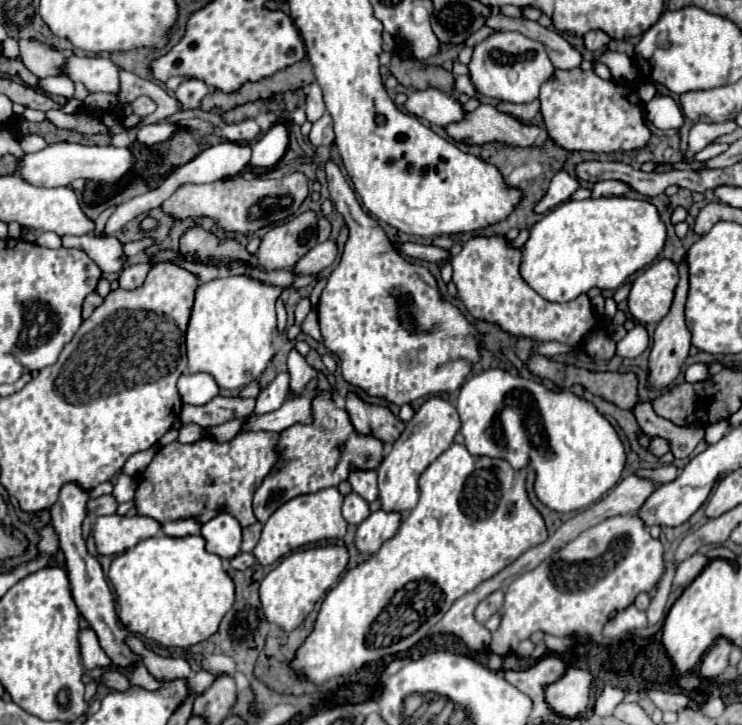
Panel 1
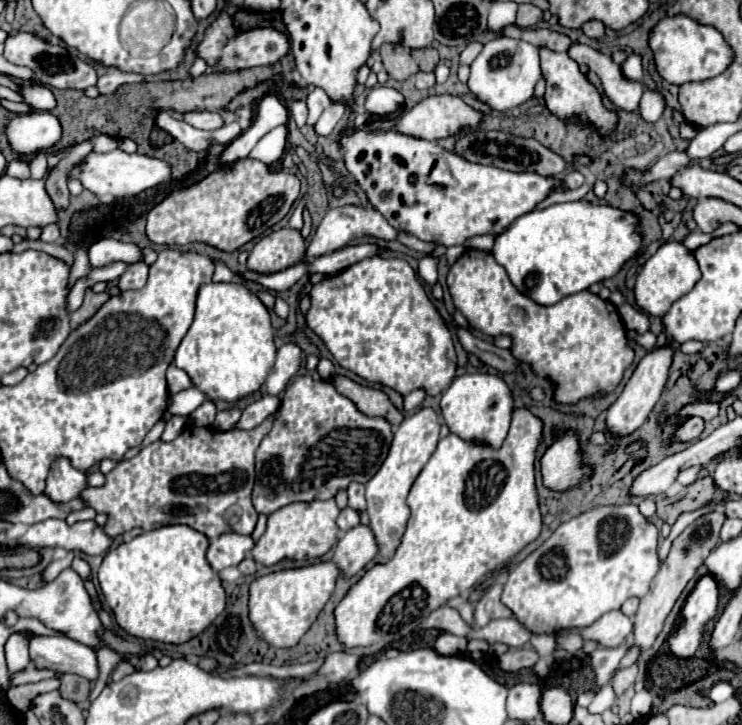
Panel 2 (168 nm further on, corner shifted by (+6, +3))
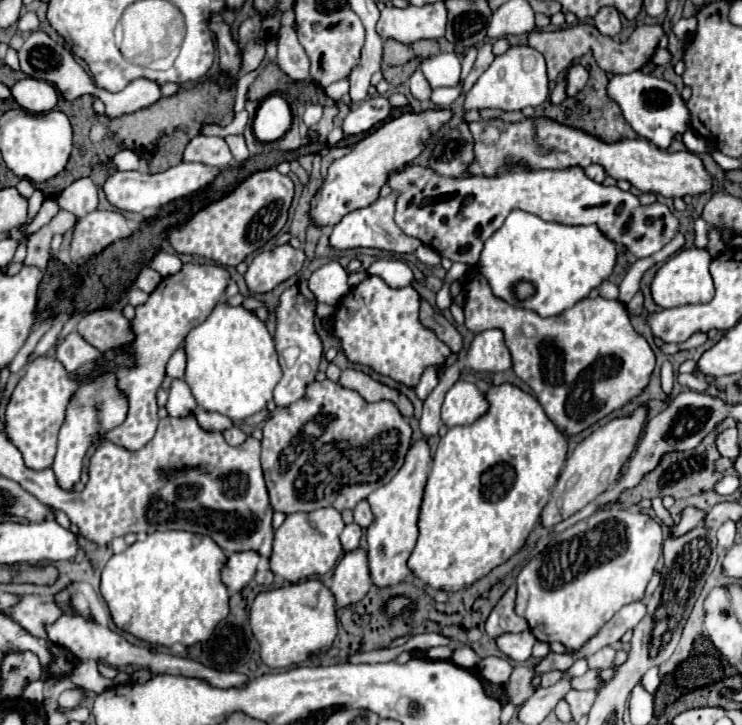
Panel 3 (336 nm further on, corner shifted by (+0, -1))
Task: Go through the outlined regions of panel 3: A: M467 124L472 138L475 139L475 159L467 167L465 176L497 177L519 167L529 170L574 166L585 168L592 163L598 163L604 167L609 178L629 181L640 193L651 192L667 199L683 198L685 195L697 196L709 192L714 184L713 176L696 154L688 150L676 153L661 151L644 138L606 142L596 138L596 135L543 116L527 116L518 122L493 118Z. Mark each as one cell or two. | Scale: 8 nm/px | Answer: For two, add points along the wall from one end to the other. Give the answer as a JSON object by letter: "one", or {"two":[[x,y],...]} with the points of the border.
{"A":"one"}

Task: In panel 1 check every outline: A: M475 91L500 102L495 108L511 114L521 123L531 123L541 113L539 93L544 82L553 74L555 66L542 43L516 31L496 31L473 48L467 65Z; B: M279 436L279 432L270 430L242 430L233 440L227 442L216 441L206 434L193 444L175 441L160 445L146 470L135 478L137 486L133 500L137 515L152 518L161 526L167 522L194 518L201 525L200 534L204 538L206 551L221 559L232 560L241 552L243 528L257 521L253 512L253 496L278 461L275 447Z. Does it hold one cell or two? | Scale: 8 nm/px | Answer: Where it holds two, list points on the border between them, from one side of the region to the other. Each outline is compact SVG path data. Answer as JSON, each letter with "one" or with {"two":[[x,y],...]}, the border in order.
{"A":{"two":[[538,99],[535,98],[525,103],[500,101]]},"B":{"two":[[201,525],[212,517],[225,512],[229,513],[242,528]]}}

